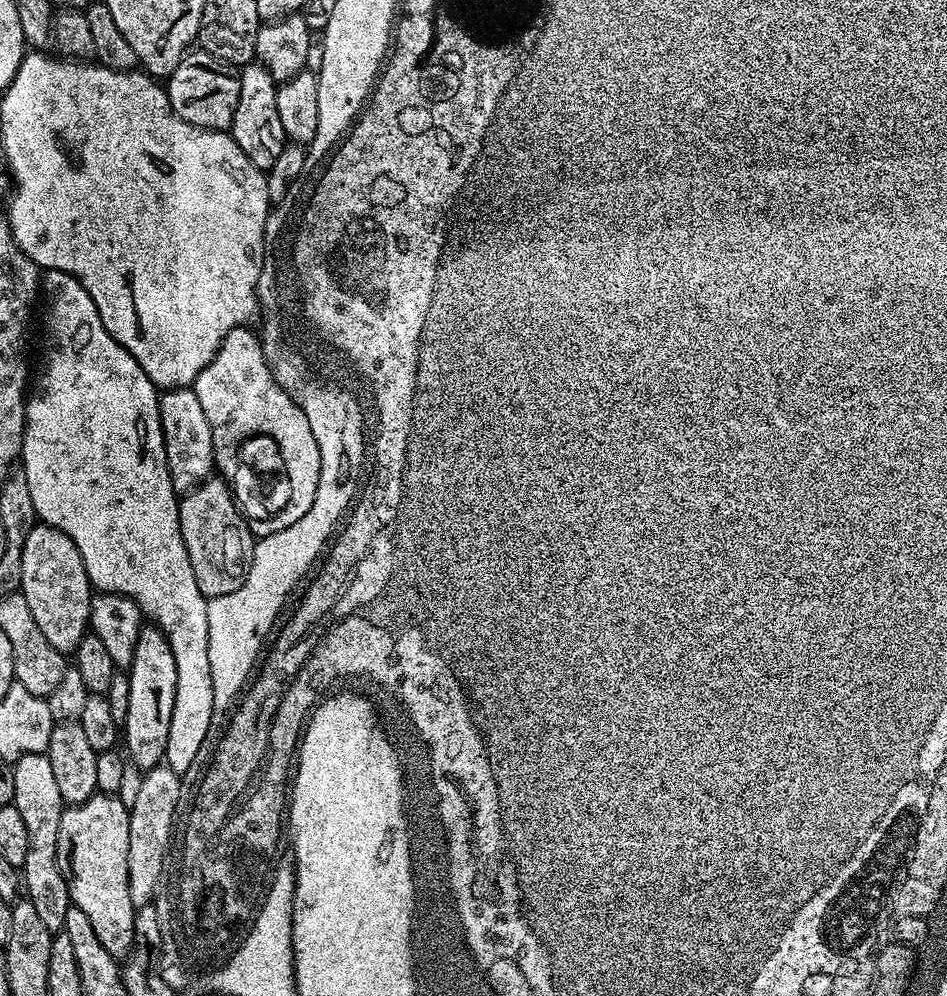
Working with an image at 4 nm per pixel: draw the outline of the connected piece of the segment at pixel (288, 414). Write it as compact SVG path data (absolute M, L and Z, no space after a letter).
M251 327L236 328L234 334L234 362L215 364L212 360L202 374L198 374L194 389L198 398L200 415L213 440L214 465L219 477L229 484L248 482L254 484L260 464L288 464L288 452L319 452L312 437L310 423L299 403L282 390L272 376L273 369L260 353L260 337Z

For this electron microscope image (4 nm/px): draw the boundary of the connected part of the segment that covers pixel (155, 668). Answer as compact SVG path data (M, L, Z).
M153 624L143 625L138 636L138 643L134 648L134 658L127 671L128 676L128 698L126 700L126 714L122 716L122 740L125 744L125 753L131 765L138 766L139 771L145 772L157 767L164 759L167 750L170 724L172 723L172 712L175 702L175 684L177 682L176 662L172 648L167 638Z

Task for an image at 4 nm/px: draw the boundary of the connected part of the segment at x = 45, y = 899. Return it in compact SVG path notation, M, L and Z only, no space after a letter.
M42 752L38 754L26 754L14 761L10 771L12 781L14 782L14 798L12 799L12 803L15 804L18 814L22 814L29 843L26 850L26 862L22 869L22 888L26 893L26 898L30 902L34 902L38 915L42 917L42 923L55 934L63 929L66 910L70 906L68 882L64 879L60 857L56 855L56 851L58 850L58 825L62 822L62 814L66 805L62 798L62 793L58 790L58 782L54 778L54 769L50 766L50 758L47 754Z

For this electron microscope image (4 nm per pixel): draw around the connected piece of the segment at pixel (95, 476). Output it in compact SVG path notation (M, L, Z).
M47 269L42 276L42 300L48 303L44 312L48 365L40 380L40 392L33 391L24 405L26 426L20 451L37 517L62 530L78 546L96 592L122 594L139 607L144 604L144 596L203 596L179 528L180 501L167 470L156 385L146 378L146 370L134 362L132 355L114 342L102 326L102 318L98 318L94 298L73 276Z

